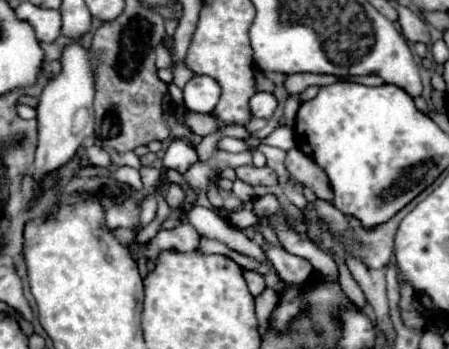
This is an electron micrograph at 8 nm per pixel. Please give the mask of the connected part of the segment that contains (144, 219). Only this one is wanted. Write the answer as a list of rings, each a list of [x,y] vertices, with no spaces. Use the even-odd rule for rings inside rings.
[[[149,194],[143,200],[143,208],[141,208],[141,214],[139,214],[139,224],[147,226],[155,218],[155,212],[157,212],[157,200],[155,200],[153,194]]]

